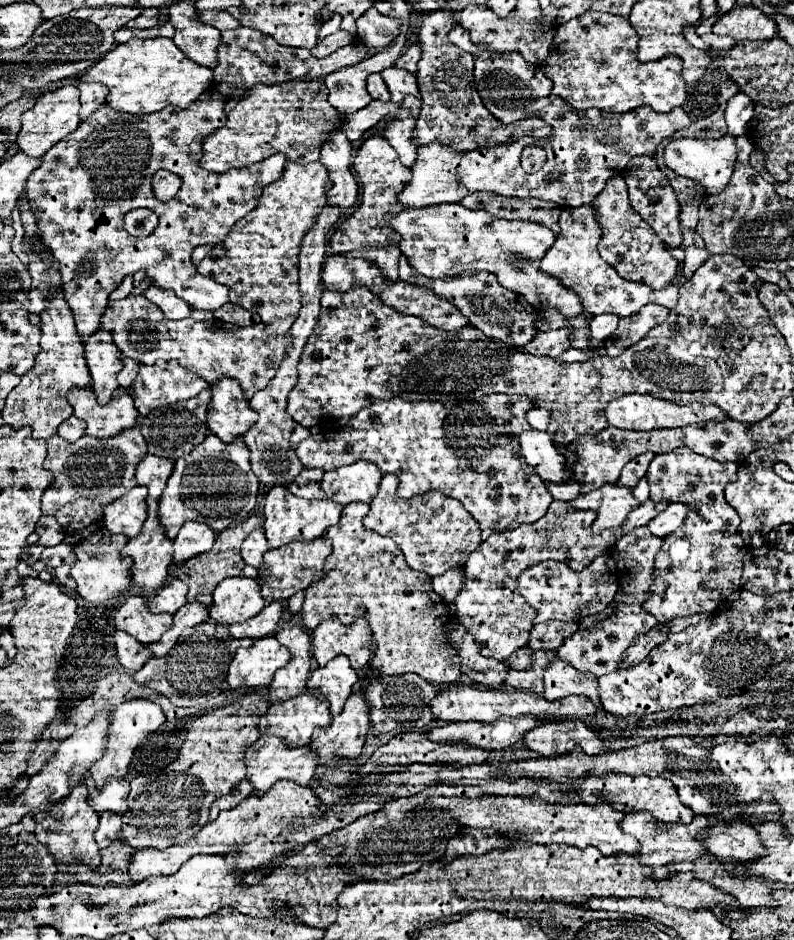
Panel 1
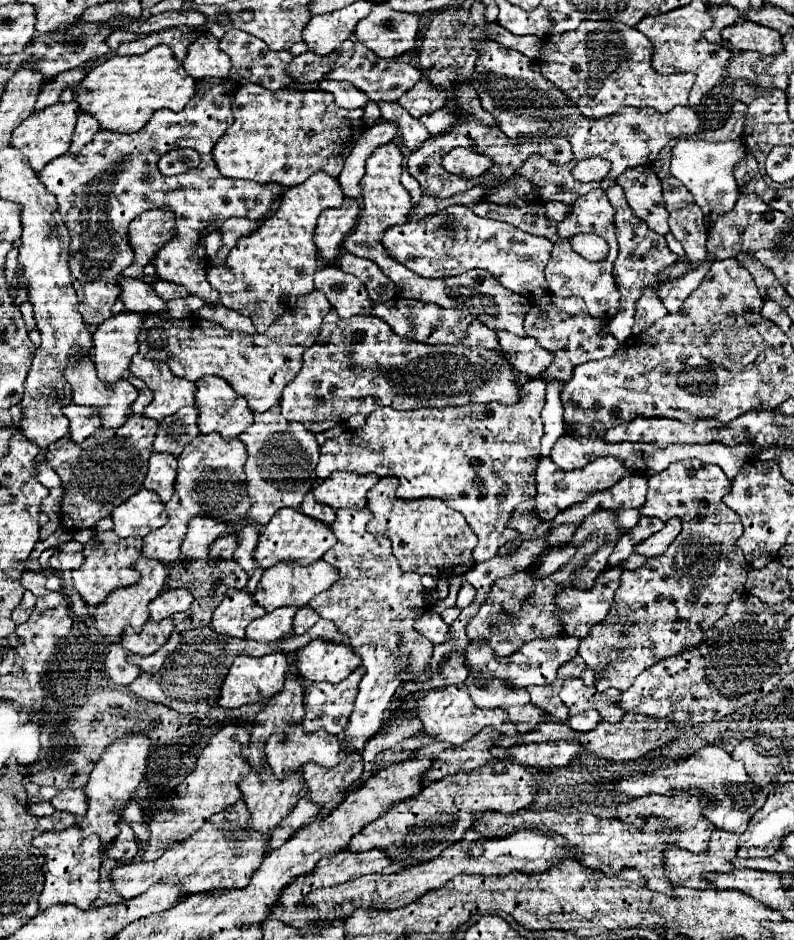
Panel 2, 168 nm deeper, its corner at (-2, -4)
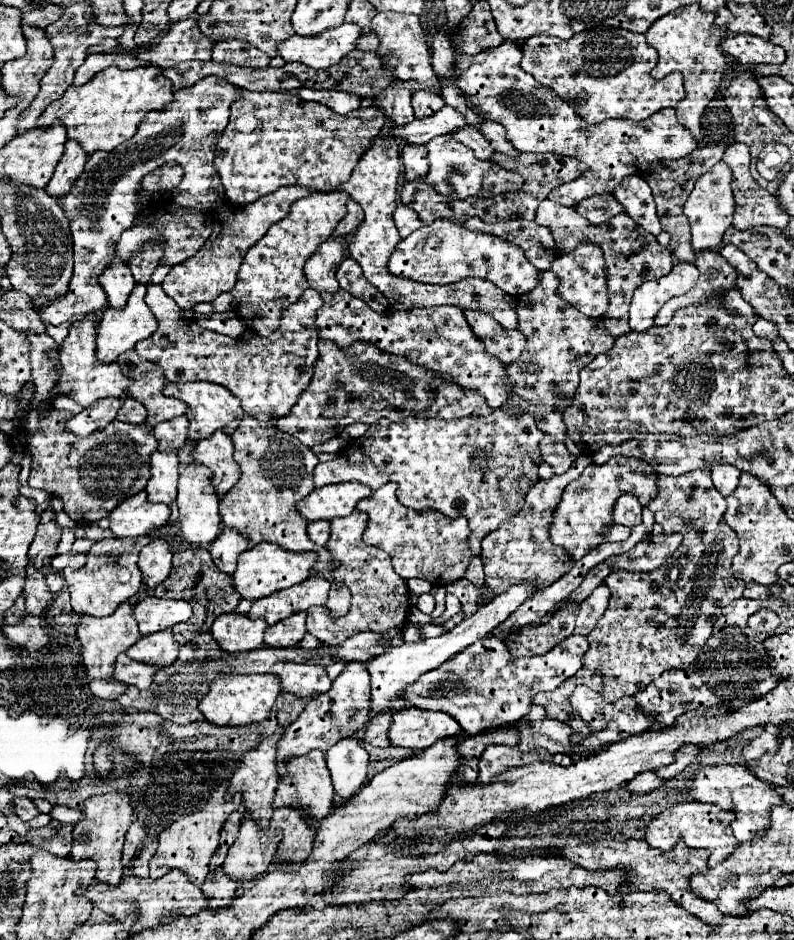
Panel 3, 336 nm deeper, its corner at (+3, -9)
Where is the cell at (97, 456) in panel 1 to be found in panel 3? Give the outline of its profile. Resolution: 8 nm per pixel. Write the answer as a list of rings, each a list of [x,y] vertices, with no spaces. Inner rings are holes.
[[[50,408],[48,412],[30,412],[24,418],[24,432],[28,434],[26,450],[32,454],[32,470],[28,484],[42,488],[64,504],[64,512],[78,526],[94,524],[108,516],[120,502],[146,488],[150,478],[150,454],[158,448],[150,426],[134,426],[124,422],[110,422],[102,432],[86,438],[76,438],[64,430],[64,410]]]

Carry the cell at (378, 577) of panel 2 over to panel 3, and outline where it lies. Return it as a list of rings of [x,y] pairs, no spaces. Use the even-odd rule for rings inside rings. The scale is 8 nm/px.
[[[354,512],[344,518],[330,520],[330,542],[328,550],[334,556],[336,562],[340,562],[338,570],[334,570],[336,582],[346,584],[352,592],[352,608],[342,618],[328,616],[326,608],[312,608],[308,610],[308,632],[316,636],[318,640],[338,646],[346,638],[350,638],[356,632],[368,630],[368,632],[380,632],[384,634],[386,646],[394,648],[402,644],[402,628],[408,624],[408,586],[406,580],[402,580],[390,562],[390,556],[374,546],[366,546],[362,542],[362,532],[366,528],[368,516],[364,512]]]

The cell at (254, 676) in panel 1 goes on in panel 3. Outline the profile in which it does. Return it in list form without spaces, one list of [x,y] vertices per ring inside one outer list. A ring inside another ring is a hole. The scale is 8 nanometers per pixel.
[[[248,674],[248,676],[220,676],[212,682],[210,692],[200,700],[200,712],[210,724],[216,726],[246,726],[266,720],[276,696],[280,694],[280,680],[272,674]]]

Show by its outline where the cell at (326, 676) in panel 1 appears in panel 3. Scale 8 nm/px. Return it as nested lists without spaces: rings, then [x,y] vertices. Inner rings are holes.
[[[346,662],[342,674],[336,678],[332,688],[326,694],[312,696],[312,702],[300,714],[300,718],[286,728],[282,742],[278,742],[278,776],[286,774],[286,760],[292,756],[304,756],[310,750],[326,752],[342,738],[350,738],[358,730],[364,730],[368,724],[370,712],[370,674],[362,662]]]

